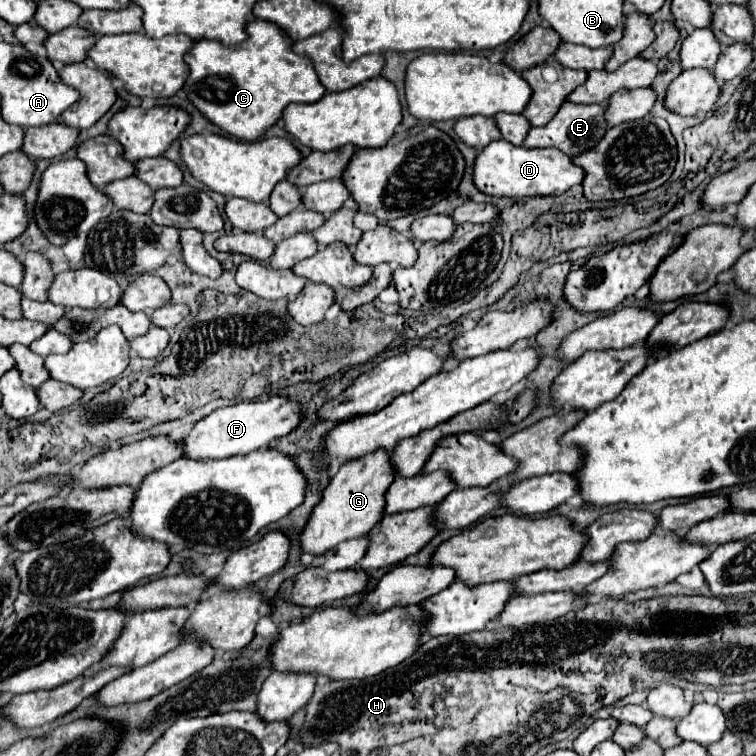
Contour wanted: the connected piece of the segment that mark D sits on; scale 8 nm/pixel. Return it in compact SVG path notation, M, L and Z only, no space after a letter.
M494 140L474 160L474 186L490 196L558 196L568 188L582 184L582 168L574 166L572 160L554 148L530 150L524 146L514 146L506 140Z

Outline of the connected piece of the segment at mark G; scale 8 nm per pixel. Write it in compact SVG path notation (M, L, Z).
M378 448L372 454L342 464L340 470L332 476L332 482L324 490L320 504L314 508L310 522L302 532L302 550L312 556L318 556L328 550L334 550L344 540L358 538L376 528L384 518L384 494L394 478L396 474L390 460L390 452L386 452L384 448Z

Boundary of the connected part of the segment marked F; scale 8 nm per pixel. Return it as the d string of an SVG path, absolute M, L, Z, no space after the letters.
M270 396L260 402L238 402L234 406L218 408L204 420L200 420L186 440L180 442L186 458L228 458L236 454L248 454L252 450L268 446L274 438L282 438L298 428L302 422L302 404L288 396Z

